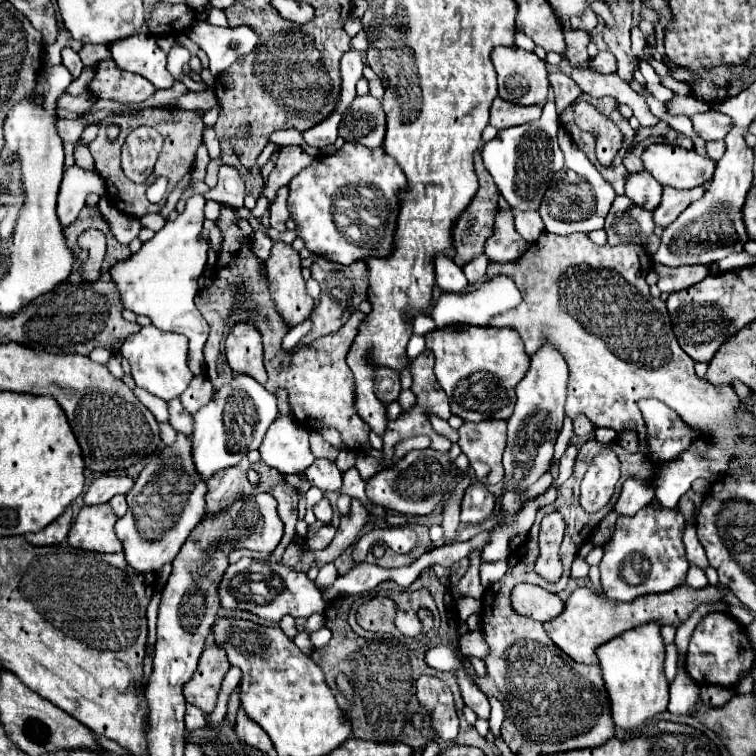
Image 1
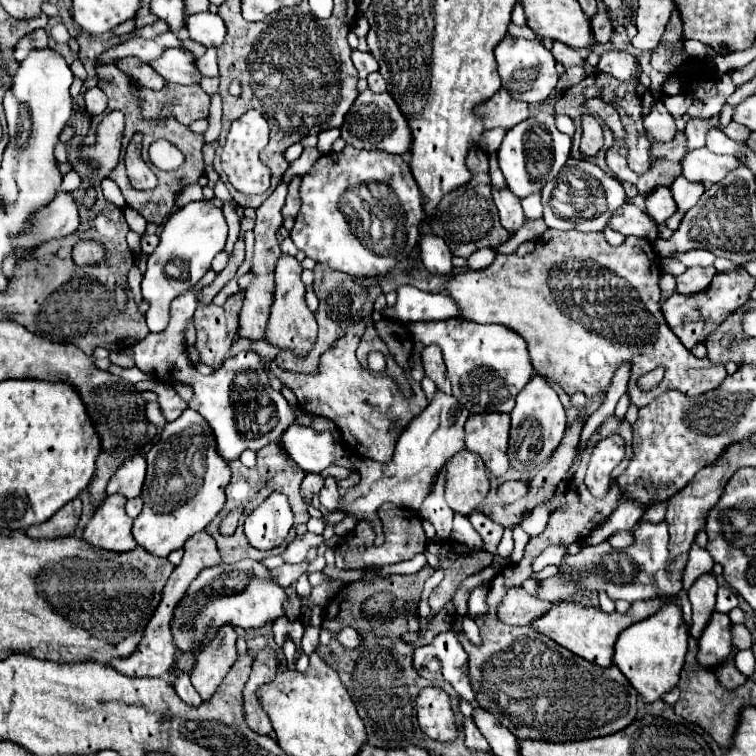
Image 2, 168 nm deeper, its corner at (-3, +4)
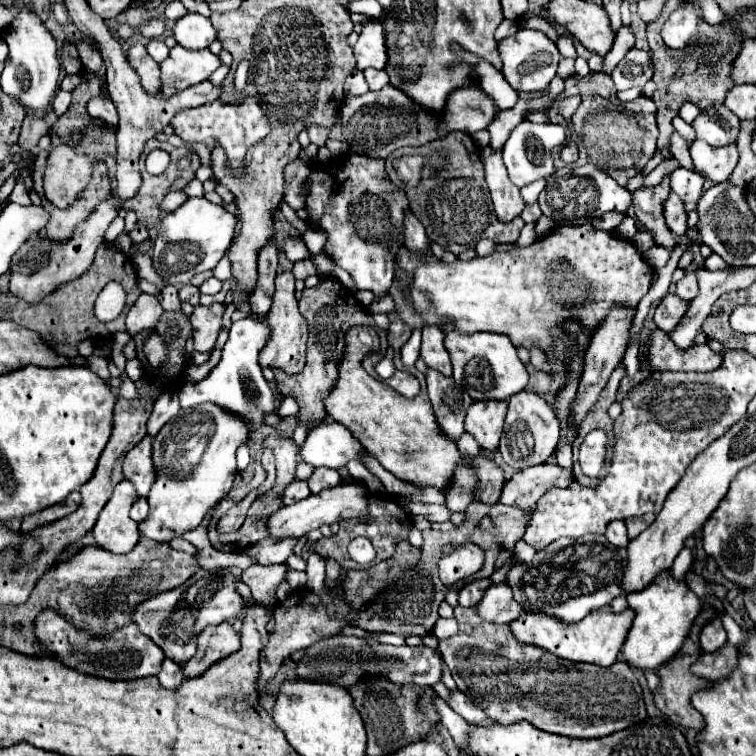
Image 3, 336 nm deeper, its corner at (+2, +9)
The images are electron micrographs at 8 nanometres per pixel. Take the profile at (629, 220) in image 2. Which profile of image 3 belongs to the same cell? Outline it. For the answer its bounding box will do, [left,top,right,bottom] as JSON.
[595,212,625,232]

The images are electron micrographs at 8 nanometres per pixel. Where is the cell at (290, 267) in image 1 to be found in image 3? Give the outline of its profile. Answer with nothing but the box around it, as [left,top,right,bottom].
[259,272,307,374]

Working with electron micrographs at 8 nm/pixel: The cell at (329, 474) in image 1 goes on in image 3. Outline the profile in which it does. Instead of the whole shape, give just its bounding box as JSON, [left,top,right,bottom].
[281,480,311,506]

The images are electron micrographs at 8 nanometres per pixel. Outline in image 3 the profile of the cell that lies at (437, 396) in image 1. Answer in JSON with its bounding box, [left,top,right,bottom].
[421,326,451,376]

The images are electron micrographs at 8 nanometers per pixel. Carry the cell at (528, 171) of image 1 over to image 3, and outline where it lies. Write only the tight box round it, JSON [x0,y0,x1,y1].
[503,120,565,186]

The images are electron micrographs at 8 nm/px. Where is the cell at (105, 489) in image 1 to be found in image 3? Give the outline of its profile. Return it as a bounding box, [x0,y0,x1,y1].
[123,438,157,496]

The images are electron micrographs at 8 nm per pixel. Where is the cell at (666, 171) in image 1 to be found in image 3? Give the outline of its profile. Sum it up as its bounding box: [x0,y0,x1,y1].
[691,140,739,184]

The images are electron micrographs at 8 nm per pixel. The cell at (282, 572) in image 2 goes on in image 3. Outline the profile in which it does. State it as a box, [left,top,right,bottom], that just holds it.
[241,564,287,604]

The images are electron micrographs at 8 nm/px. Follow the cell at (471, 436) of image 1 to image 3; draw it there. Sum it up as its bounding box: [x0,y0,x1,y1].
[465,400,507,452]

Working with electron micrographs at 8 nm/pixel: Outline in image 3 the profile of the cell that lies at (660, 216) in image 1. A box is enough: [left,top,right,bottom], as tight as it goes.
[671,168,703,202]

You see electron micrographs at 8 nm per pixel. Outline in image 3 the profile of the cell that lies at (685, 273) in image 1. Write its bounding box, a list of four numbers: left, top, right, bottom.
[675,272,699,302]

